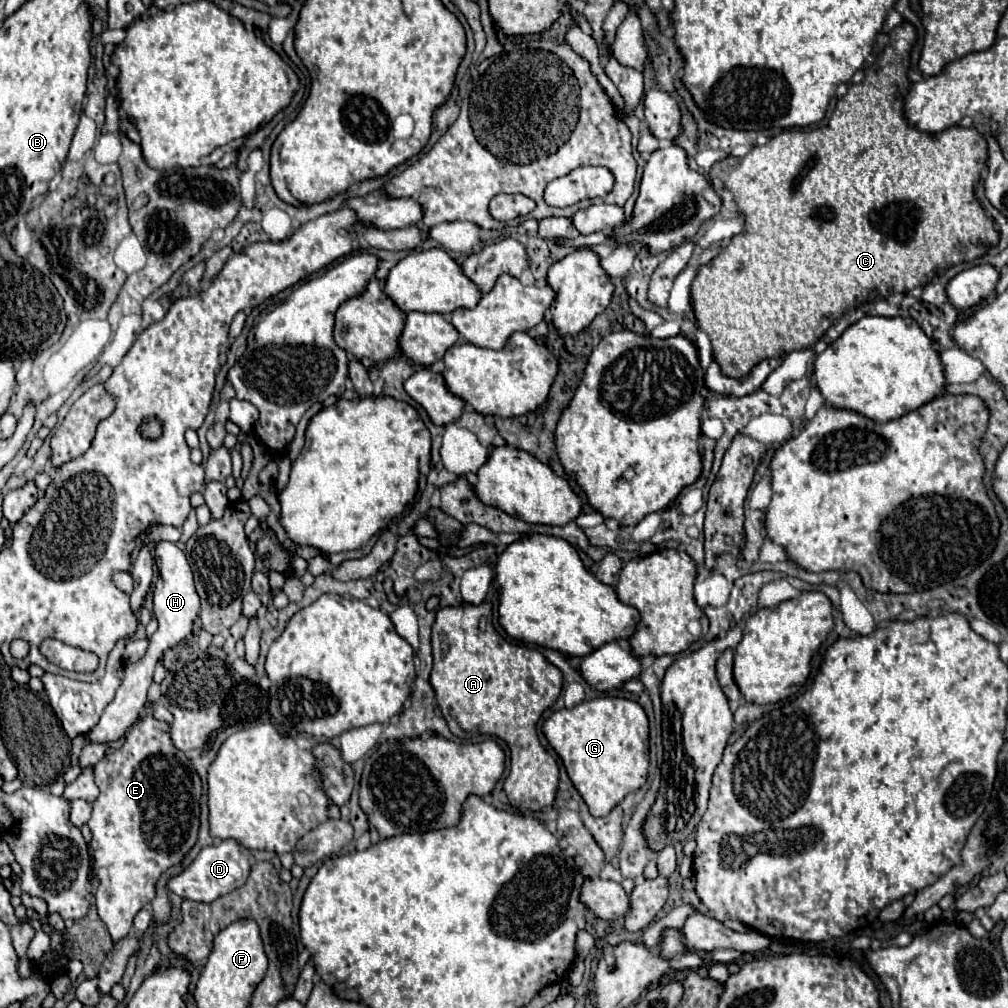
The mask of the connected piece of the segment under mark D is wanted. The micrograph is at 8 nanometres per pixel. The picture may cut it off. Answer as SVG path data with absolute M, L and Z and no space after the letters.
M228 839L228 841L220 841L216 845L204 847L198 853L196 861L188 869L184 869L184 873L170 879L168 887L182 899L190 899L190 901L198 901L198 903L212 903L220 895L226 895L226 893L242 887L246 883L248 875L250 875L250 861L248 861L244 847L238 841Z

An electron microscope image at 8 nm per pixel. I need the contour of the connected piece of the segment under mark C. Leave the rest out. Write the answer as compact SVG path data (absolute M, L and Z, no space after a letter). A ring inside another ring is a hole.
M906 21L900 27L892 29L890 43L884 47L884 53L870 67L864 69L864 79L860 83L852 83L848 87L848 93L838 101L826 127L816 127L810 131L802 129L782 131L780 135L772 137L766 145L754 147L746 157L742 159L726 157L714 167L714 169L726 169L724 187L734 193L738 209L746 215L746 229L740 235L736 235L736 239L732 239L732 243L728 243L728 247L724 247L724 251L720 251L708 265L700 267L692 281L692 307L698 319L698 329L702 329L710 337L714 359L722 367L724 375L734 379L748 377L750 371L764 359L780 359L792 351L814 347L828 327L832 327L846 311L852 311L856 307L858 293L862 293L860 301L872 301L876 297L886 299L892 293L906 293L914 287L924 287L930 283L930 279L944 273L948 267L962 261L974 261L986 255L988 249L998 245L1000 233L994 227L994 221L988 219L988 215L984 213L974 193L974 185L980 181L988 161L986 139L974 127L964 129L956 125L942 131L940 135L932 135L910 127L906 121L904 99L912 87L906 71L910 67L910 49L914 41L916 41L916 27L912 23ZM960 245L964 245L966 249L962 251Z

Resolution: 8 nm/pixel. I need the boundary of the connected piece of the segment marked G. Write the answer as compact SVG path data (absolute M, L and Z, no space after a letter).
M596 697L572 709L552 713L542 727L552 749L562 757L568 777L580 791L594 817L608 815L628 793L648 781L648 717L636 701L622 697Z

